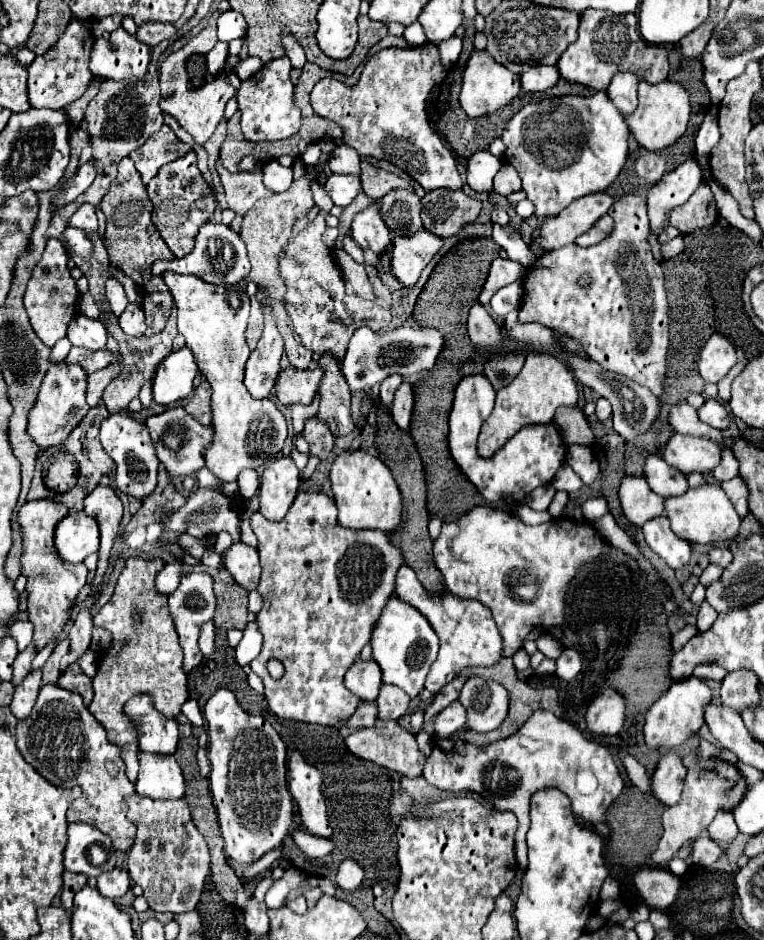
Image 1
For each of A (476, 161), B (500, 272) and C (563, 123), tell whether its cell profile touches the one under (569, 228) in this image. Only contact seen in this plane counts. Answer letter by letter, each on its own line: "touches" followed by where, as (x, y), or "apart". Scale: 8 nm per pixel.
A: apart
B: apart
C: touches (575, 199)

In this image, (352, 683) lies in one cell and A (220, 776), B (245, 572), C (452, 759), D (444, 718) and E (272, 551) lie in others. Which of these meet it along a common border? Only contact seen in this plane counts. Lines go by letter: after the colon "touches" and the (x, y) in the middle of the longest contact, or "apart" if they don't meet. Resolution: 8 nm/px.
A: apart
B: apart
C: apart
D: apart
E: touches (346, 686)

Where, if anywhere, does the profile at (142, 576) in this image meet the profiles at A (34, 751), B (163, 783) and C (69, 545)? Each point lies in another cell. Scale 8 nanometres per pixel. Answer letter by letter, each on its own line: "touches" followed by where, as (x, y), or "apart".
A: touches (111, 743)
B: touches (138, 765)
C: apart

